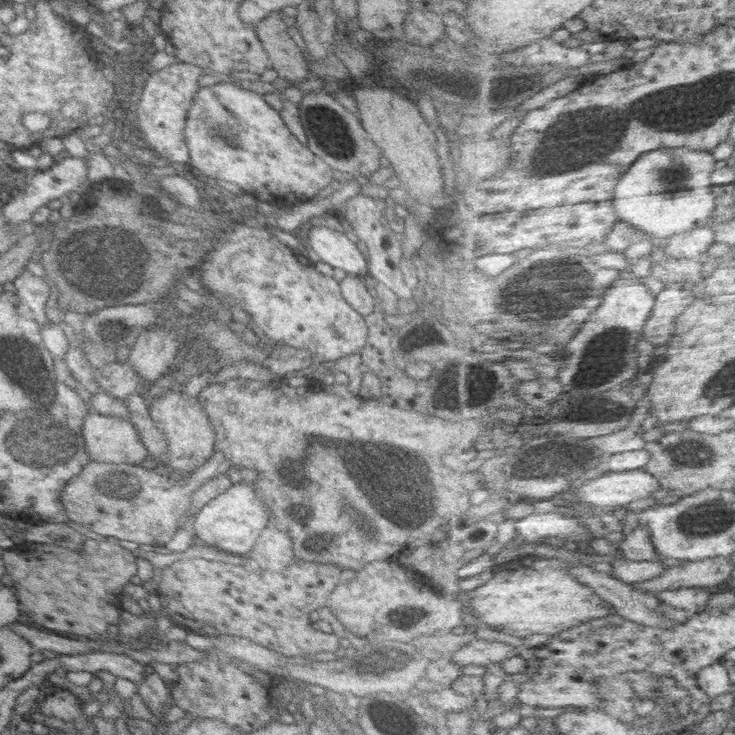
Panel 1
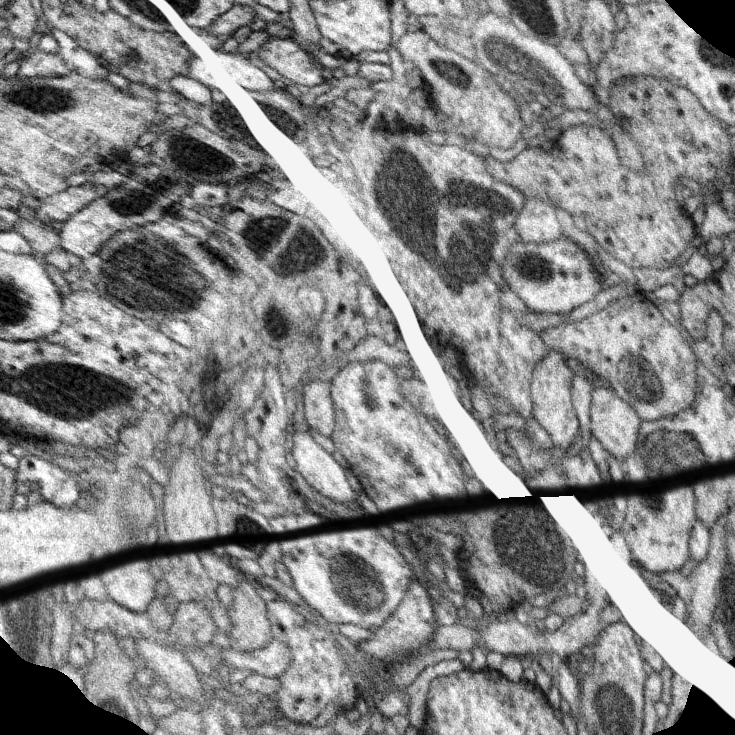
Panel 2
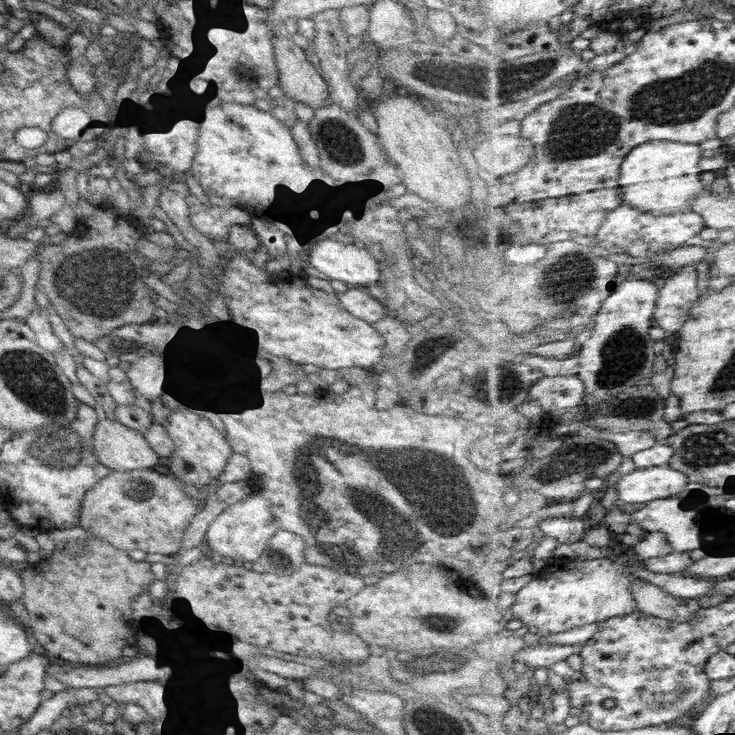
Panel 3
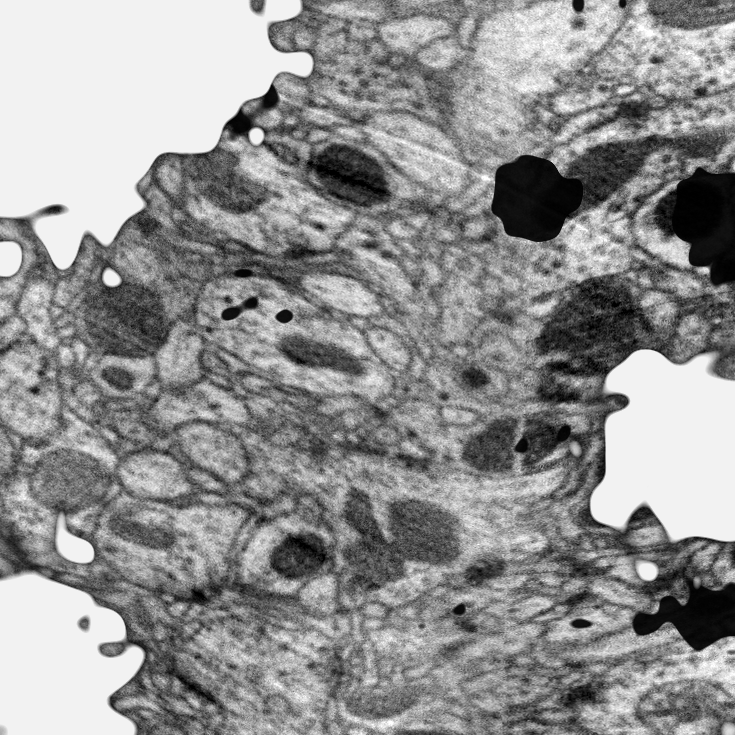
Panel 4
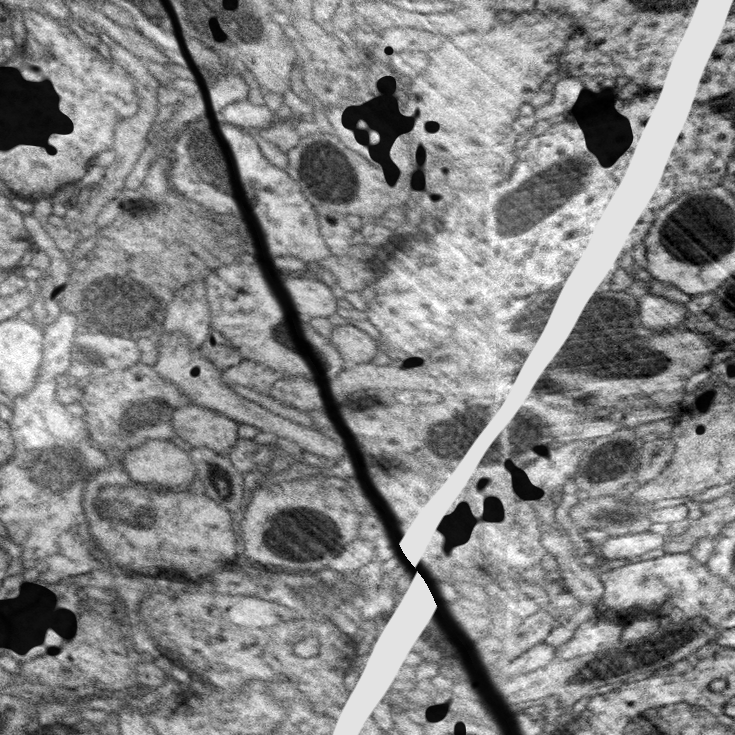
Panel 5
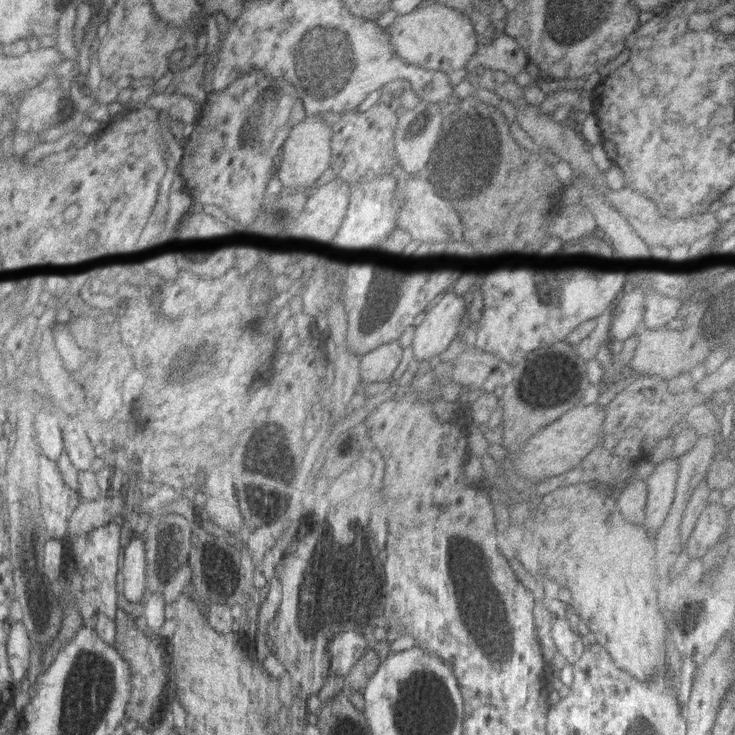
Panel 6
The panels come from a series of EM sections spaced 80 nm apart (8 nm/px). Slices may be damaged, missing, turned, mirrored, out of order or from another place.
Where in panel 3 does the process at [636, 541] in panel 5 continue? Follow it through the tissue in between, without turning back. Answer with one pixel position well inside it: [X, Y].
[637, 485]

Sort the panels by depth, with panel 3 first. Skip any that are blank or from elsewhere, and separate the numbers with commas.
3, 1, 2, 4, 6, 5

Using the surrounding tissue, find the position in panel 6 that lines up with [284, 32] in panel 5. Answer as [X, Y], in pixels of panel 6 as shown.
[695, 372]

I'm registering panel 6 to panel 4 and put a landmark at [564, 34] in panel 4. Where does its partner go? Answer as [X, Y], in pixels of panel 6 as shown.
[631, 628]

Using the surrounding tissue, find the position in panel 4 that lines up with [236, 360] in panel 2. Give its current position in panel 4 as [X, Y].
[487, 328]

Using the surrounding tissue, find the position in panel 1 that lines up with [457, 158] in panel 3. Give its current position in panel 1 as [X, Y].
[441, 160]

